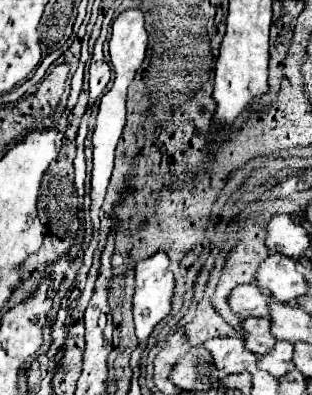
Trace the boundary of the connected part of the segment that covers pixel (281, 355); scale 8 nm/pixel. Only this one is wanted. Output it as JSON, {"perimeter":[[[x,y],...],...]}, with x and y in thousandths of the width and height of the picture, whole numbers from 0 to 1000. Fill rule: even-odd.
{"perimeter":[[[888,861],[875,886],[843,896],[837,911],[824,911],[824,927],[837,937],[856,937],[862,947],[875,947],[881,957],[901,957],[933,937],[933,927],[939,927],[933,906],[939,906],[939,871]]]}

